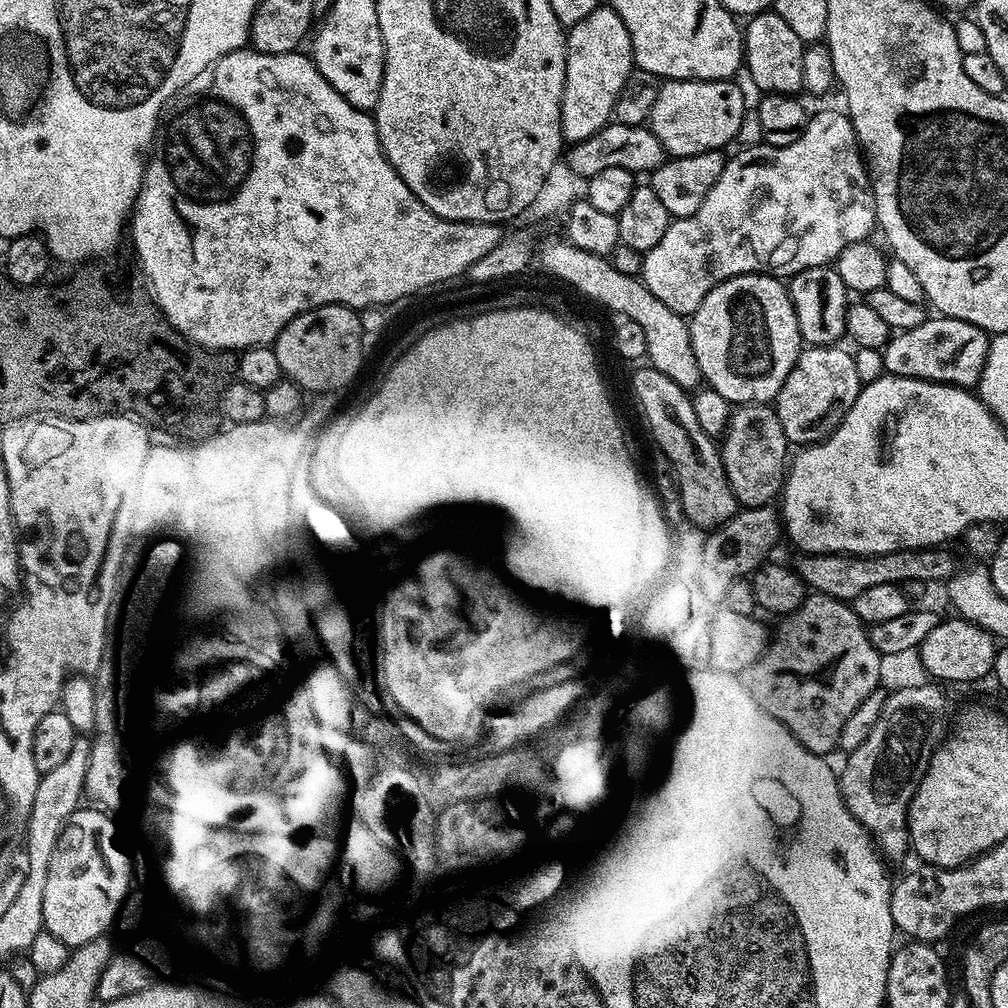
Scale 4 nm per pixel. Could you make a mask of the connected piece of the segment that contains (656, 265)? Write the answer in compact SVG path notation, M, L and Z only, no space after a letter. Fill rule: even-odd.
M836 108L813 111L801 137L781 148L761 142L739 150L737 156L725 159L722 178L714 182L714 190L706 194L706 202L698 206L696 213L673 219L662 242L644 253L644 285L679 316L691 317L702 298L732 276L759 272L791 278L795 272L807 268L831 265L846 246L868 240L872 228L874 232L877 227L872 181L847 111L839 112Z

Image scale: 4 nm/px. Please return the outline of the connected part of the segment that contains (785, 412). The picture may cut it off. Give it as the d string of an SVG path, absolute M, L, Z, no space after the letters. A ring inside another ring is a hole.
M830 344L805 347L774 401L785 438L793 445L800 444L799 446L825 440L842 423L844 415L852 409L861 387L851 351L847 352L844 346Z

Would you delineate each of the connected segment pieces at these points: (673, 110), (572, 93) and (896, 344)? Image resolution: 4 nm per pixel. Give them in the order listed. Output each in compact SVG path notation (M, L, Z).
M735 79L664 80L661 83L646 124L658 142L662 142L669 157L719 152L739 137L746 105L744 92L736 83Z
M611 6L596 8L582 22L571 25L564 97L560 103L560 127L565 141L590 138L613 119L624 83L634 71L632 36Z
M933 315L913 328L897 331L882 349L884 372L889 376L909 376L953 384L959 388L975 389L986 366L989 333L958 318Z

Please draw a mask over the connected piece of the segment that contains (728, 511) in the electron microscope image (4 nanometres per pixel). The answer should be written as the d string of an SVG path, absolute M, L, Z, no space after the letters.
M651 366L640 368L632 376L632 392L652 427L652 436L660 443L660 452L671 463L678 479L679 496L689 521L719 526L738 511L735 494L728 484L717 441L706 434L698 414L694 414L692 396L684 393L685 385L666 372Z

